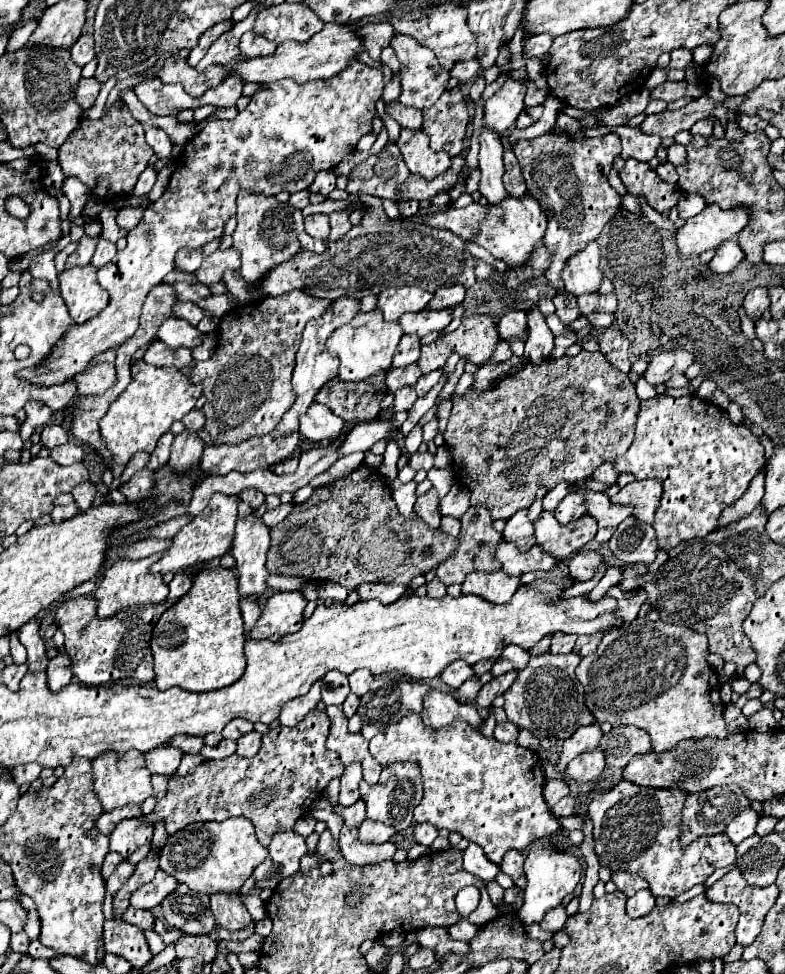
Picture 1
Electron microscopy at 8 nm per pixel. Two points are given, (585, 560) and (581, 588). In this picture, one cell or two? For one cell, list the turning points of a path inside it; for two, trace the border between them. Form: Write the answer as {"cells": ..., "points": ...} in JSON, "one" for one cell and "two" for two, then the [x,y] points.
{"cells":"two","points":[[577,582],[583,582],[592,579],[596,575],[600,567],[604,565],[605,561]]}

